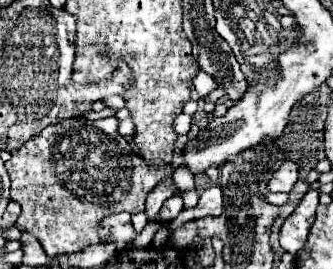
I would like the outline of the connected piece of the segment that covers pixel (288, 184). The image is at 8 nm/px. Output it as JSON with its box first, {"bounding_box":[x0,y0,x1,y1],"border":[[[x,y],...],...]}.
{"bounding_box":[269,160,299,192],"border":[[[285,160],[285,162],[281,164],[281,168],[273,172],[273,176],[271,176],[271,180],[269,180],[269,190],[271,190],[271,192],[291,192],[293,184],[295,184],[297,178],[299,178],[297,172],[299,172],[297,164],[291,162],[291,160]]]}

